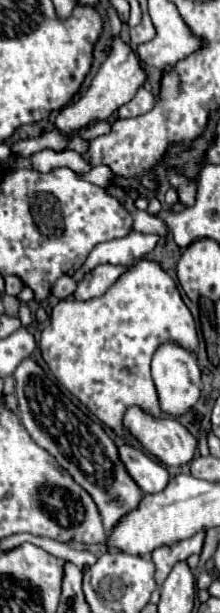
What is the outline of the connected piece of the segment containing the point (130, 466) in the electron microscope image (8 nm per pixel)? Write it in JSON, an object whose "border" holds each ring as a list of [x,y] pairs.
{"border":[[[123,445],[119,447],[119,455],[129,471],[129,475],[135,479],[135,483],[145,491],[145,493],[159,493],[167,487],[171,475],[169,471],[153,461],[149,455],[145,455],[141,449]]]}

